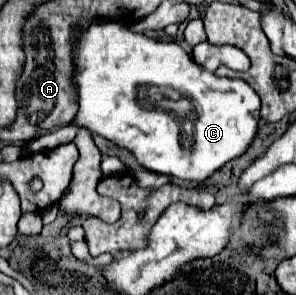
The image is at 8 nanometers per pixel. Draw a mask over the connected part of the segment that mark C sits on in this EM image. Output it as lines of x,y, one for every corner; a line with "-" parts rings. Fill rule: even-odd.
93,19
87,29
73,29
73,63
77,67
73,73
73,87
77,89
77,115
69,125
27,143
25,147
31,153
69,143
75,139
77,131
85,127
89,129
89,133
101,135
103,139
111,141
115,147
131,151
145,169
185,181
205,181
227,161
245,153
257,133
261,101
243,79
217,77
215,73
197,65
181,45
149,39
143,33
133,33
129,25
117,21
-
171,91
175,91
179,99
189,101
187,111
171,113

